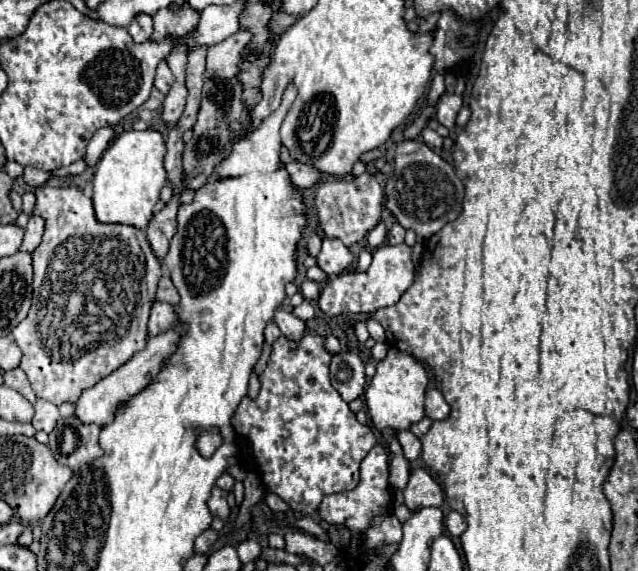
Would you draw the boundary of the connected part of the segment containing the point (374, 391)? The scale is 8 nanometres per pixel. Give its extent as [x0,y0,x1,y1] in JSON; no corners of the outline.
[364,348,428,454]

